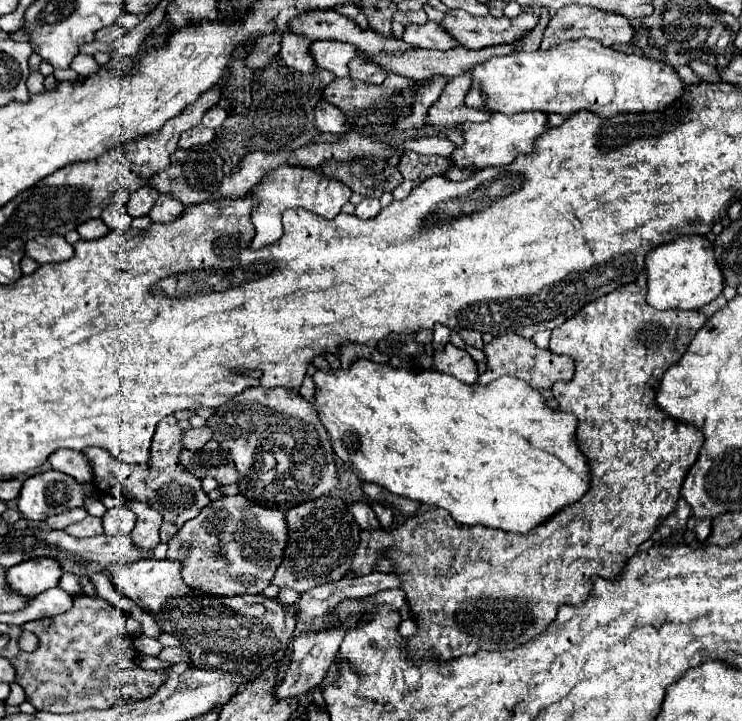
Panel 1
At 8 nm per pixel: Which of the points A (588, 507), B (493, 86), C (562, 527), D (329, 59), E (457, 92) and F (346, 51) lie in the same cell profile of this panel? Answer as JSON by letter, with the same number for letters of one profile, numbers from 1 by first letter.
{"A":1,"B":2,"C":1,"D":3,"E":4,"F":3}

